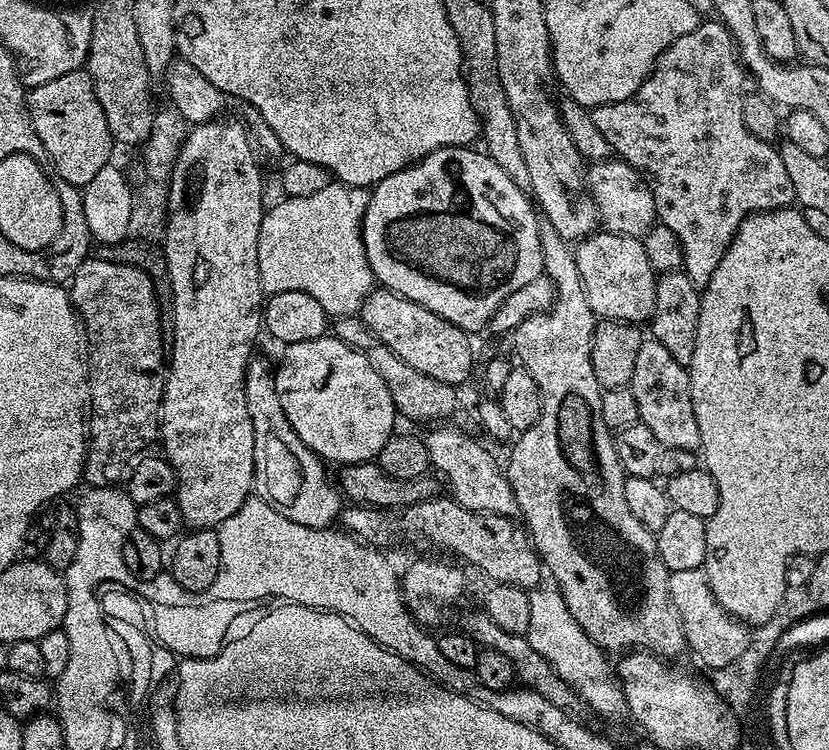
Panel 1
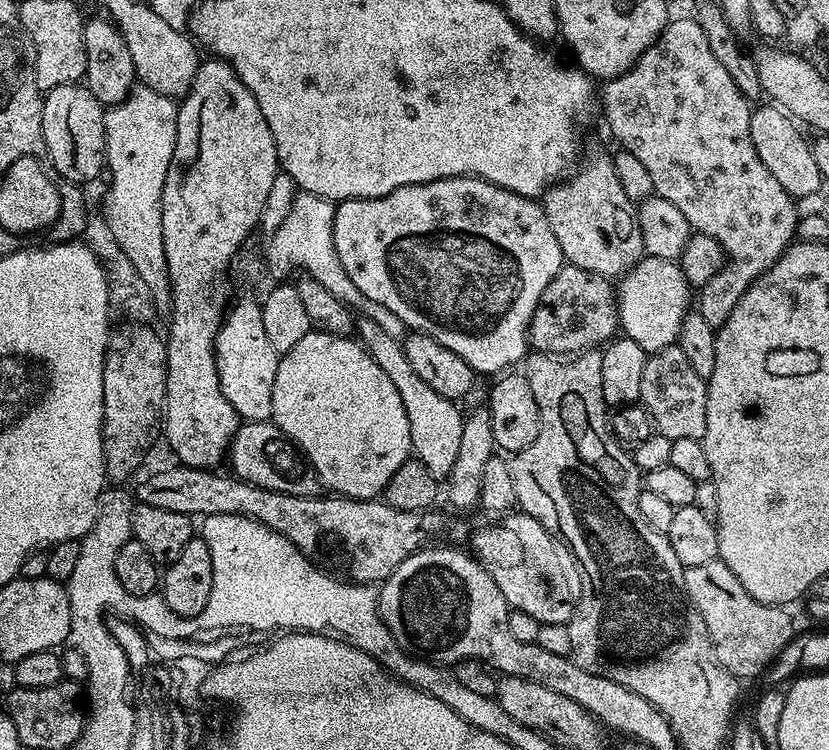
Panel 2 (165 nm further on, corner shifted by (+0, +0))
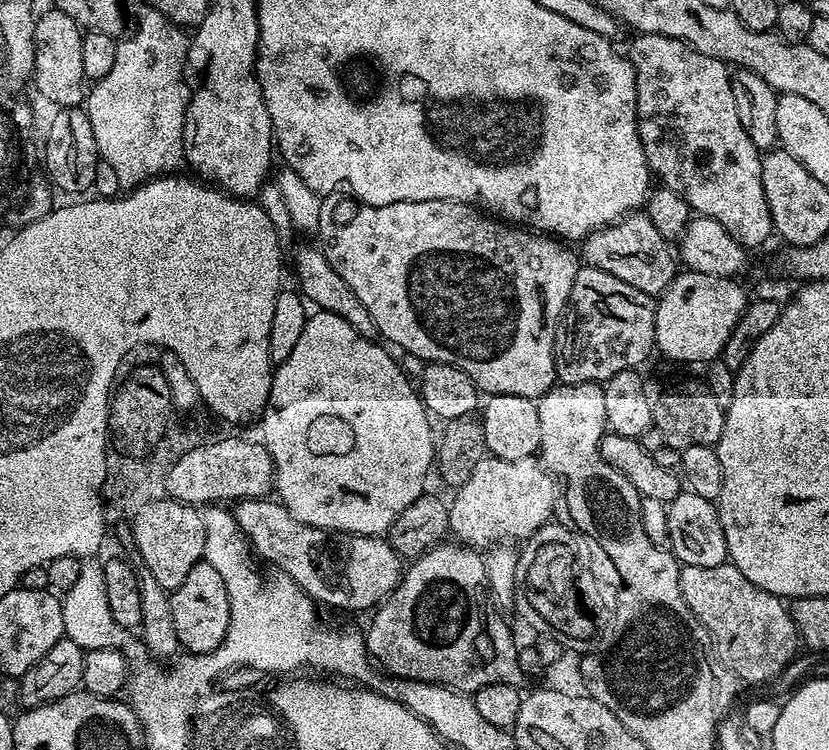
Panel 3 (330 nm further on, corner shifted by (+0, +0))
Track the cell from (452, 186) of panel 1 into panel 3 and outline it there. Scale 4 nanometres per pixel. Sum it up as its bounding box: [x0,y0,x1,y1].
[318,194,582,400]

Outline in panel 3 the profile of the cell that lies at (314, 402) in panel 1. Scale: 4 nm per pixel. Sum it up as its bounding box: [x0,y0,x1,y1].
[258,310,438,536]

